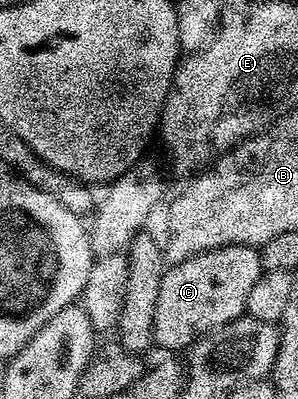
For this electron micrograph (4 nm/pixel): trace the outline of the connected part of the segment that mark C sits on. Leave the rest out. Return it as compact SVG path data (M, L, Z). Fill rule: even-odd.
M223 246L169 265L154 304L152 336L164 350L184 350L212 330L245 317L250 288L261 276L260 251L255 246Z

